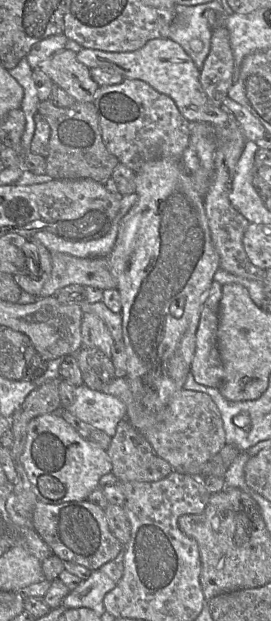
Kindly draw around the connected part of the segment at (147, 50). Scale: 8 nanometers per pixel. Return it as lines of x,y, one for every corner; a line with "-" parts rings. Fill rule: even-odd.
170,38
151,39
143,47
128,52
109,52
83,47
76,56
78,61
88,68
108,67
126,79
145,81
158,92
168,95
190,123
204,122
211,126
220,126
230,120
230,112
223,106
215,106
206,96
200,83
200,70
192,58
180,44

